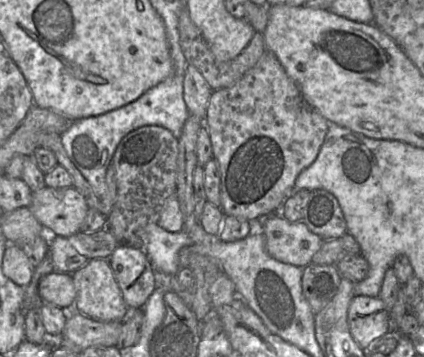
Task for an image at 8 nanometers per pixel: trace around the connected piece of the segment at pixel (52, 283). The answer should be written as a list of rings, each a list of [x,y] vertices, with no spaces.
[[[52,272],[44,276],[38,285],[39,296],[44,303],[49,303],[72,312],[76,289],[70,273]]]

